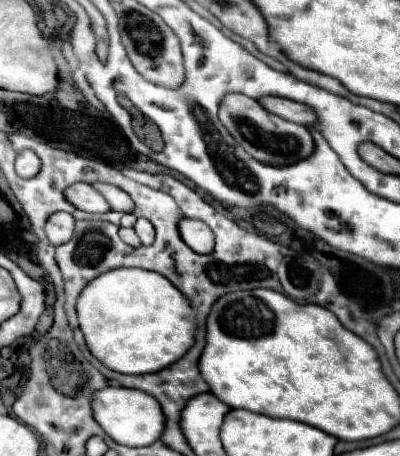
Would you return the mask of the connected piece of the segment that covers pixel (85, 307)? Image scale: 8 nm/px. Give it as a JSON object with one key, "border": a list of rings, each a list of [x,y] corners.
{"border":[[[112,269],[92,281],[76,303],[88,349],[106,367],[144,375],[170,367],[196,341],[196,313],[186,295],[164,275],[146,269]]]}

